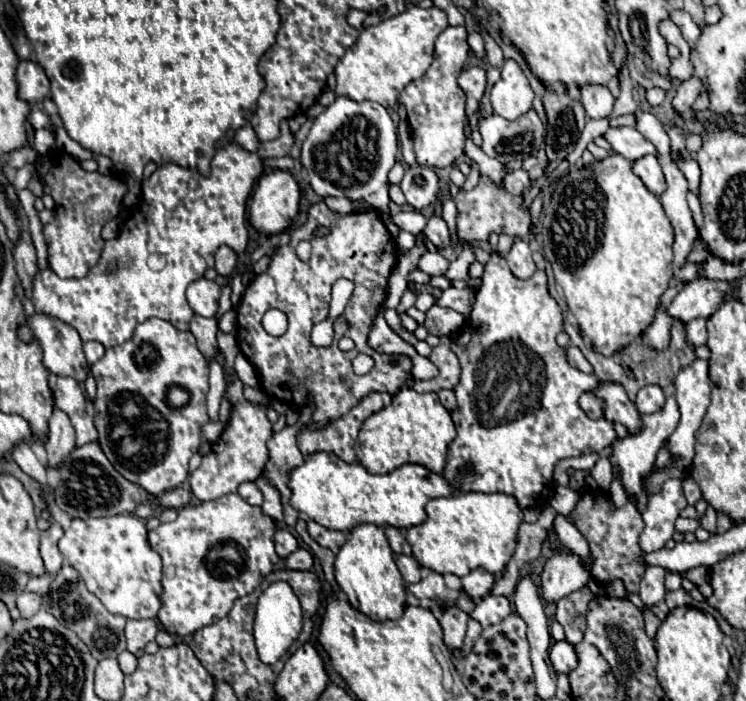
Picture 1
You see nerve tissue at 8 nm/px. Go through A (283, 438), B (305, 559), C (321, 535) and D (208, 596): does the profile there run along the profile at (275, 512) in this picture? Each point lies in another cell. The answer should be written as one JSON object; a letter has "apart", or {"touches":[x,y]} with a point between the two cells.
{"A":{"touches":[277,492]},"B":"apart","C":"apart","D":{"touches":[267,514]}}

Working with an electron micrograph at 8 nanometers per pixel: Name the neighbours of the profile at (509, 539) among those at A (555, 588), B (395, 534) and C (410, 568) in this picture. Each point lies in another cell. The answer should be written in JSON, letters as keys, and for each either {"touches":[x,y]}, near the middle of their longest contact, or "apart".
{"A":"apart","B":{"touches":[408,543]},"C":{"touches":[417,560]}}

